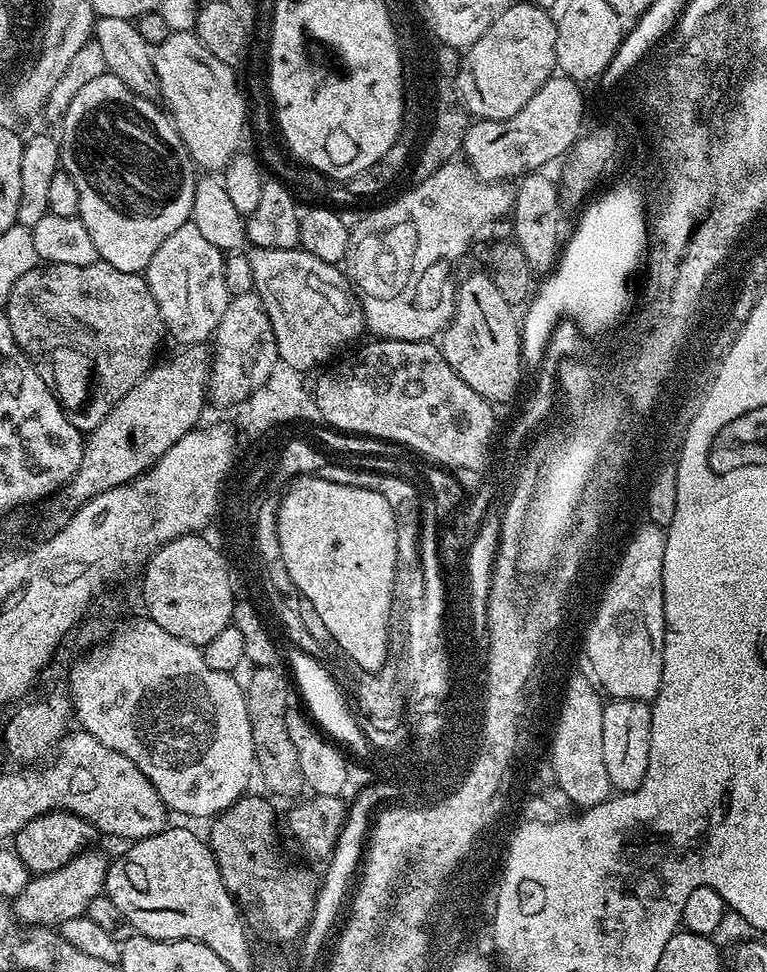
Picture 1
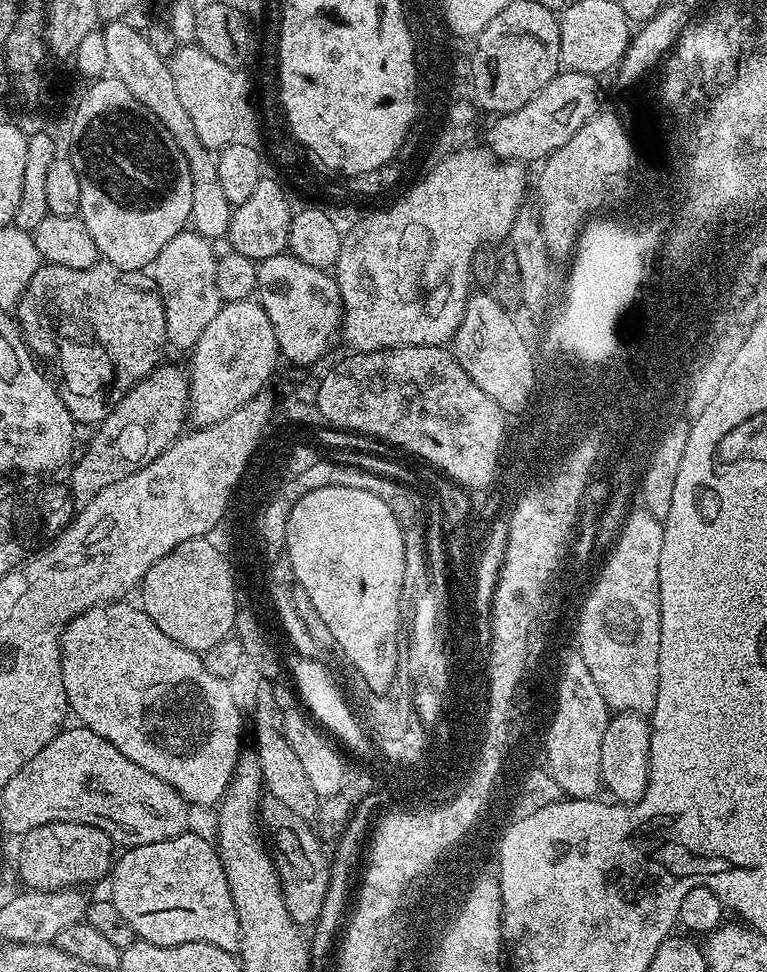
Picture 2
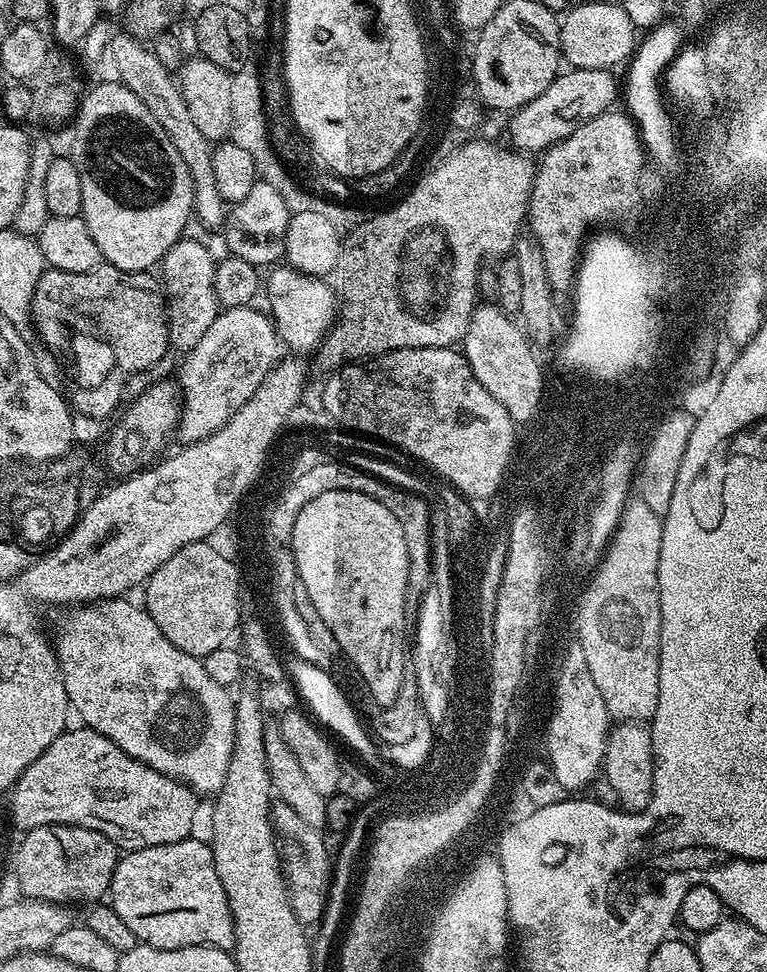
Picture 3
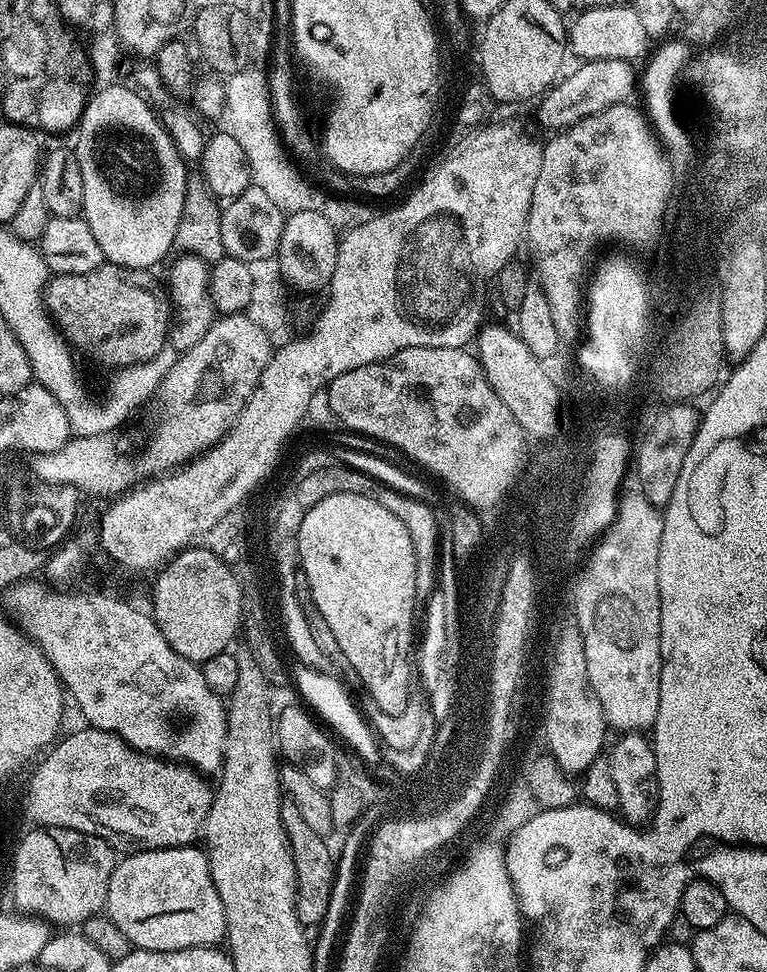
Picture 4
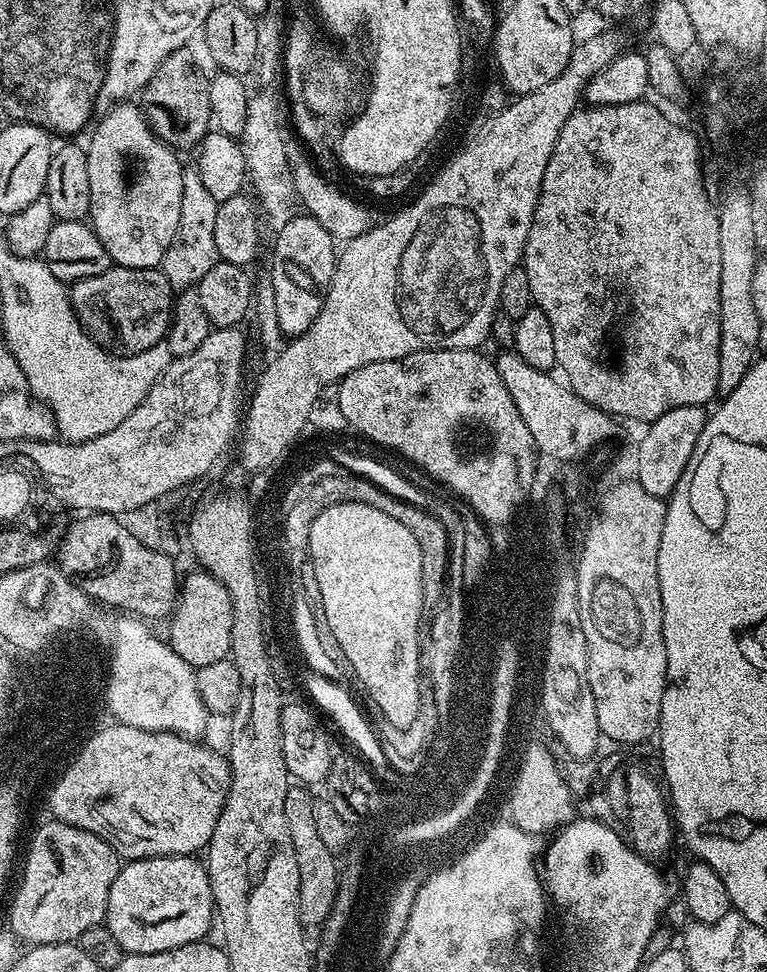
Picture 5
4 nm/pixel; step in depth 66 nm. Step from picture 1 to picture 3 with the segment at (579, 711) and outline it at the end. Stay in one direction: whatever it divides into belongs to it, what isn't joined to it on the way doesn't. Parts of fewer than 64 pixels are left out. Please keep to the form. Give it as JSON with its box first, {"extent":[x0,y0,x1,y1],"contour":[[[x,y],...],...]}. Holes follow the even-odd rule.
{"extent":[546,647,610,794],"contour":[[[578,647],[572,648],[563,664],[560,682],[557,684],[557,705],[550,709],[546,720],[548,726],[548,754],[546,760],[551,765],[551,779],[562,787],[569,788],[569,793],[576,794],[591,782],[602,768],[606,742],[610,731],[610,717],[606,710],[606,702],[602,702],[602,694],[598,694],[598,686],[594,686],[594,677],[590,674],[590,666],[586,666],[586,654],[580,653]]]}

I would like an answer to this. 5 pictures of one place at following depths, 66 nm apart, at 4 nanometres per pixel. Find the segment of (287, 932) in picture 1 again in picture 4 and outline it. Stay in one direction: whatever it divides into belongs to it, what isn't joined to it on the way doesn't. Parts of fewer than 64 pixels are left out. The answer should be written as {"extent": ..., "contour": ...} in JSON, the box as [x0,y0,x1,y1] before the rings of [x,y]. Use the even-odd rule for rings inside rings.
{"extent":[280,798,337,926],"contour":[[[291,798],[285,799],[280,805],[282,814],[282,826],[288,835],[288,845],[294,858],[294,870],[296,871],[296,916],[301,924],[305,926],[319,926],[323,924],[330,898],[332,897],[332,887],[336,876],[337,861],[334,859],[334,852],[328,849],[329,841],[323,836],[314,834],[310,826],[306,826],[306,821],[302,819],[302,814],[298,814],[298,806],[294,806]]]}

